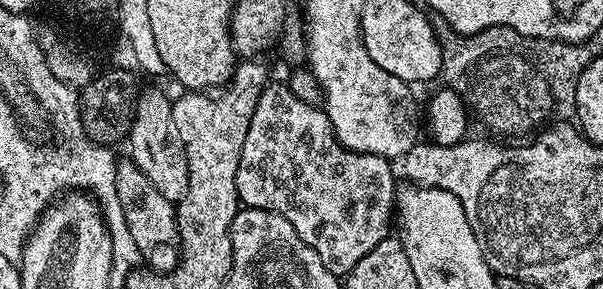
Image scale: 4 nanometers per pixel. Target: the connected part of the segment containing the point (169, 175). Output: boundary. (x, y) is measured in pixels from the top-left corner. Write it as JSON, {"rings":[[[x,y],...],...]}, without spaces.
{"rings":[[[156,89],[143,90],[135,103],[128,144],[130,143],[130,158],[146,173],[154,187],[165,199],[177,203],[189,188],[189,162],[186,161],[182,137],[174,124],[172,104],[171,98],[168,99]]]}

